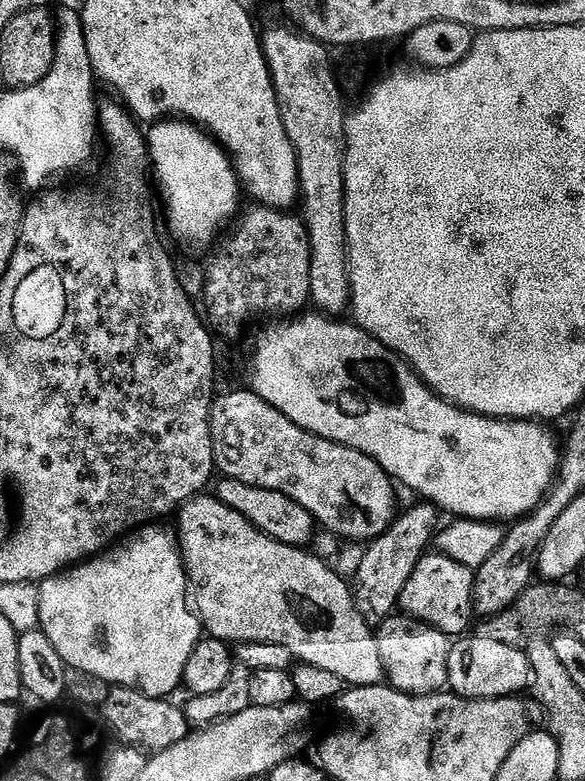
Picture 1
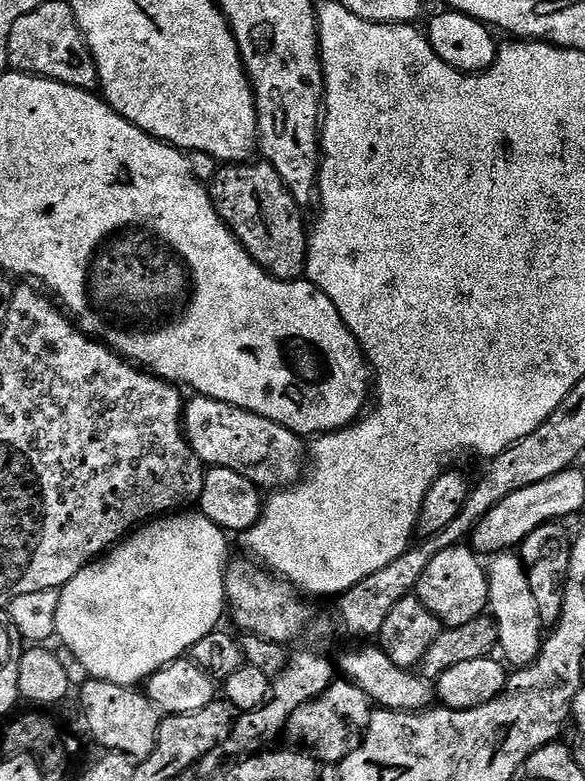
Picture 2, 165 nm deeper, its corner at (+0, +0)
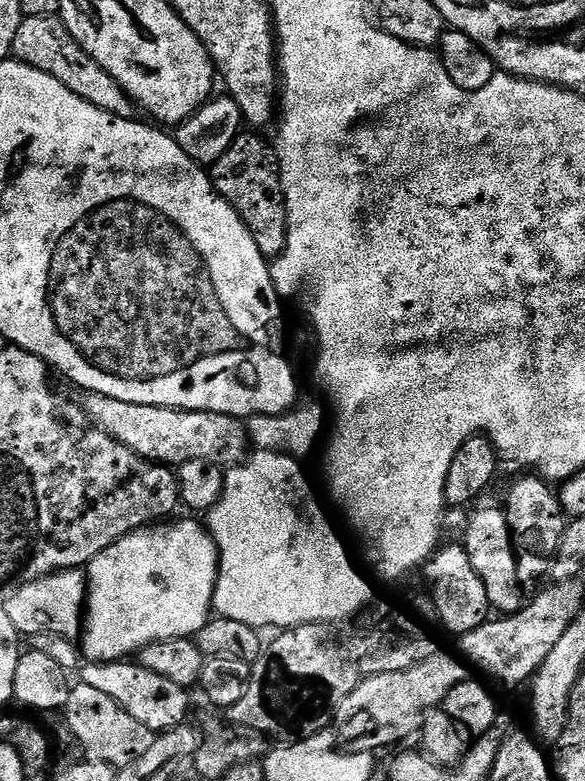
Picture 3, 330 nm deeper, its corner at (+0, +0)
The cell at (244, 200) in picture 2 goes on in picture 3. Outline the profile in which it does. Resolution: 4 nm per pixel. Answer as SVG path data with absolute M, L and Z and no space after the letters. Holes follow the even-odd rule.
M252 130L241 131L234 142L230 142L226 154L210 165L210 179L216 187L216 193L226 198L226 202L230 202L233 210L240 215L258 250L262 250L265 258L275 258L282 254L286 246L288 211L276 149L260 136L263 135Z

